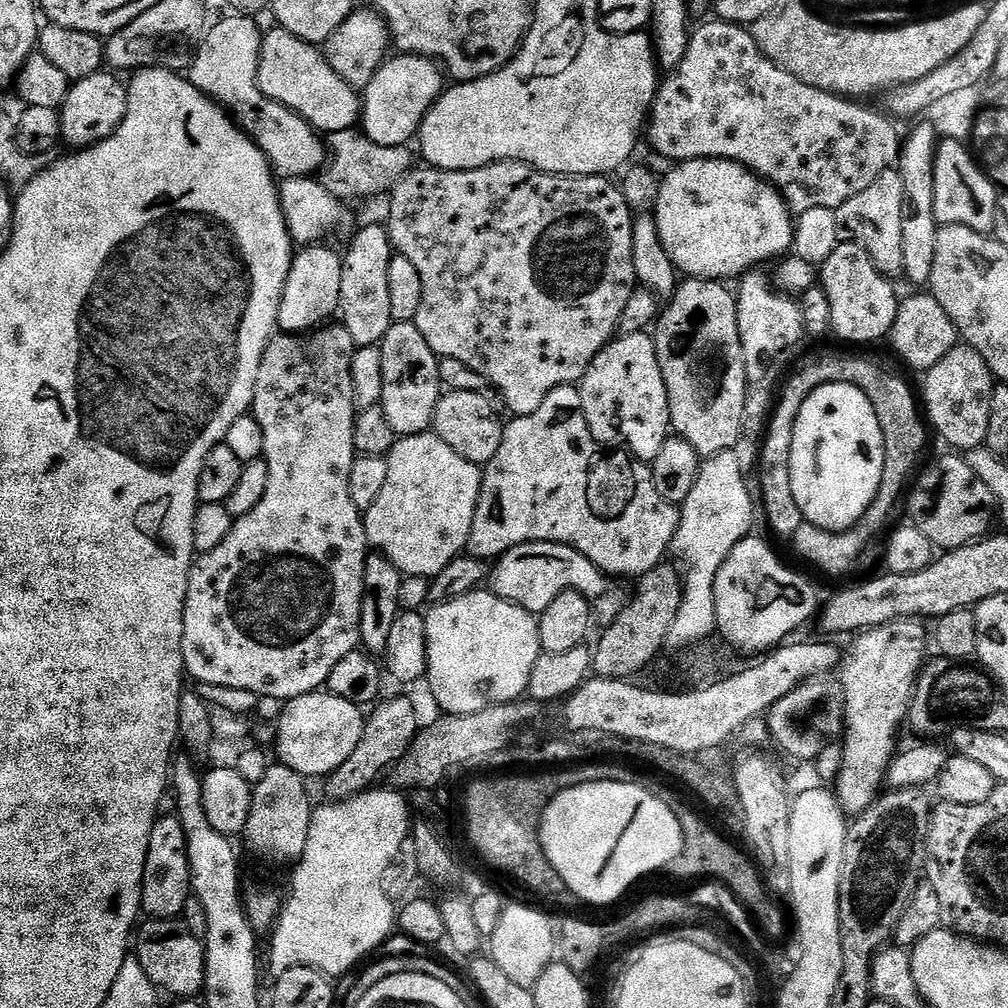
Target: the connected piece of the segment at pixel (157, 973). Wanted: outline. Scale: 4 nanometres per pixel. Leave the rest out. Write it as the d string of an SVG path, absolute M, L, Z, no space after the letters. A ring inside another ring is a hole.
M145 919L134 936L134 958L142 970L146 970L146 978L150 978L161 993L169 992L175 998L196 998L203 993L207 960L205 941L190 934L179 919Z

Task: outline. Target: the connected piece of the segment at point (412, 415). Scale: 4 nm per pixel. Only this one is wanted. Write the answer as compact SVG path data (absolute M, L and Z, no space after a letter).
M393 322L384 339L378 345L382 354L382 398L379 405L383 408L390 426L394 426L397 437L420 436L432 427L432 419L442 395L440 382L440 360L426 346L426 338L412 322Z

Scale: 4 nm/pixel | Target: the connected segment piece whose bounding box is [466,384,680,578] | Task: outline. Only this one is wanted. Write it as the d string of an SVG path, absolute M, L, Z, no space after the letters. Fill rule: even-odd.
M563 384L550 390L550 394L546 394L542 406L538 406L538 410L534 410L534 414L518 416L505 423L502 446L498 446L498 454L494 454L494 458L490 458L490 462L483 465L482 468L482 486L478 494L478 506L474 510L474 526L470 526L470 538L466 552L467 555L476 556L482 561L492 562L502 554L509 552L514 546L537 544L538 542L565 544L581 552L590 562L594 562L594 566L598 570L602 570L605 576L609 578L624 578L620 576L639 578L665 563L672 547L672 539L679 525L680 508L666 502L662 498L662 494L658 494L658 490L654 490L651 467L645 461L633 458L627 451L613 450L611 447L597 442L594 434L590 434L590 426L586 422L586 414L582 410L579 387L575 384Z

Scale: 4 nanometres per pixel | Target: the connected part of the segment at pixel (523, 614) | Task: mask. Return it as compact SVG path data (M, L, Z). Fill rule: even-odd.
M477 590L429 607L424 621L428 639L426 685L441 713L474 714L495 704L511 704L527 693L530 670L541 654L538 620L533 613L498 598L491 590Z

